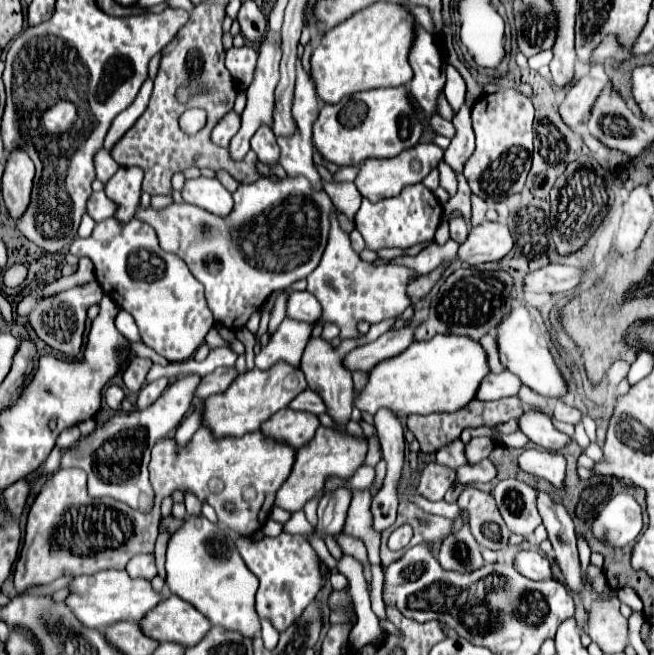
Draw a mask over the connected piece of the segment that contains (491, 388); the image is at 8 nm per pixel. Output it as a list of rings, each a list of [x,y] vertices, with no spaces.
[[[505,371],[501,375],[489,375],[485,379],[485,383],[481,383],[477,399],[481,401],[495,401],[495,399],[503,399],[503,397],[513,397],[517,395],[521,389],[521,379],[517,375],[513,375],[511,371]]]

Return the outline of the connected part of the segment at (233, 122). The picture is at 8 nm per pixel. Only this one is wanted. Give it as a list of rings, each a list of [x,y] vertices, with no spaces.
[[[229,111],[213,129],[211,133],[211,139],[213,143],[221,145],[221,147],[229,147],[233,135],[239,131],[239,125],[241,125],[241,115],[237,115],[235,111]]]

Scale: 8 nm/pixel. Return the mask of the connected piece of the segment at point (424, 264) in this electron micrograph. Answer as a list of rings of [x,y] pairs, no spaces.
[[[449,239],[445,245],[435,245],[435,247],[427,247],[423,249],[417,257],[397,257],[397,259],[391,259],[389,263],[397,263],[397,265],[405,265],[417,273],[429,273],[433,271],[433,267],[437,263],[443,263],[443,259],[451,259],[451,253],[457,253],[459,245]]]

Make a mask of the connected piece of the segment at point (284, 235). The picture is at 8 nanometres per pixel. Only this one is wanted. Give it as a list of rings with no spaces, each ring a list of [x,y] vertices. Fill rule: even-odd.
[[[287,177],[279,181],[259,179],[253,185],[239,185],[239,189],[233,193],[233,201],[235,209],[229,219],[215,219],[215,215],[209,215],[205,209],[193,207],[189,203],[173,203],[163,211],[155,211],[151,207],[137,209],[135,217],[147,221],[155,229],[161,249],[179,255],[187,263],[193,277],[203,283],[205,299],[213,311],[215,321],[231,331],[237,331],[245,327],[249,317],[261,309],[263,301],[275,289],[291,287],[295,281],[305,279],[319,265],[327,245],[329,211],[333,209],[333,203],[327,193],[311,191],[309,181],[301,177]]]

